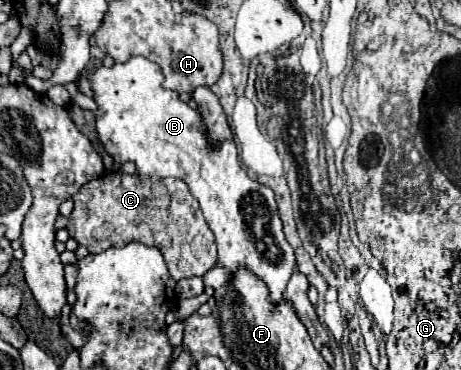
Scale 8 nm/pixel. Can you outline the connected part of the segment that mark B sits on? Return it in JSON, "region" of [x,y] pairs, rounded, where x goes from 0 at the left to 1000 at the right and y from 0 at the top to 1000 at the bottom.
{"region":[[[289,151],[271,173],[245,173],[245,184],[219,178],[206,189],[197,232],[215,281],[206,303],[215,378],[249,438],[293,438],[306,476],[375,476],[406,492],[466,632],[466,719],[492,730],[488,778],[501,768],[505,741],[531,724],[575,762],[592,822],[614,816],[618,773],[640,730],[640,681],[618,649],[592,514],[531,470],[505,384],[458,400],[445,357],[432,346],[436,308],[397,281],[384,249],[349,238],[349,216],[349,184],[310,151]]]}

